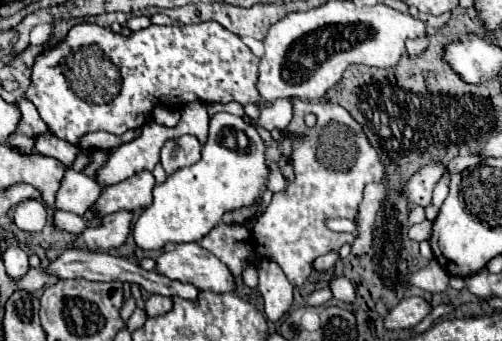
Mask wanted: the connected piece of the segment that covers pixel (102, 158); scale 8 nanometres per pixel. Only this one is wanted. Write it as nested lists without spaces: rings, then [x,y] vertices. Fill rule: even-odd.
[[[92,148],[90,164],[82,170],[82,174],[86,174],[86,176],[92,178],[92,180],[96,180],[96,172],[106,164],[106,158],[110,158],[110,150],[98,150],[98,148]]]

